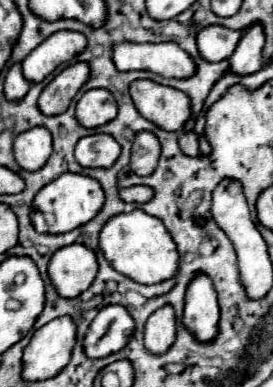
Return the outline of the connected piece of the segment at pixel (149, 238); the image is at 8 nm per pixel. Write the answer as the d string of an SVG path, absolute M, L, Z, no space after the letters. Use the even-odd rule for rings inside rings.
M141 209L111 217L99 235L99 247L115 271L123 273L125 277L137 283L155 285L177 275L179 253L175 241L157 217L151 217Z

